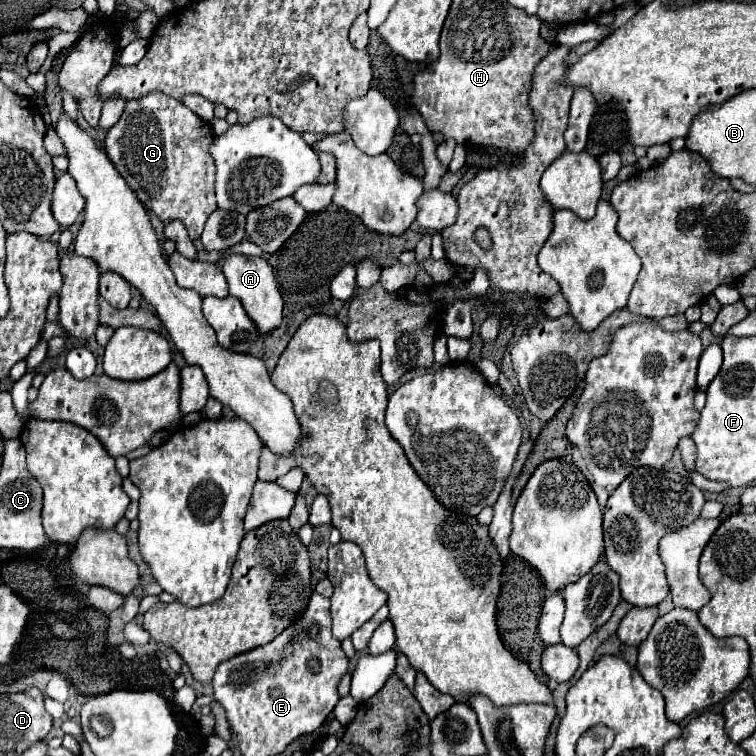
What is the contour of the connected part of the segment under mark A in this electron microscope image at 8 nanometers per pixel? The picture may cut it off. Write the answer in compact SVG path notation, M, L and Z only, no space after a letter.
M230 255L224 261L222 267L228 285L230 285L230 295L238 297L244 305L244 311L248 313L248 317L252 319L252 323L256 325L260 335L266 335L270 331L274 331L276 327L280 327L282 323L282 295L278 291L276 285L276 277L272 273L272 267L268 265L268 261L264 261L262 257L246 257L246 255Z

